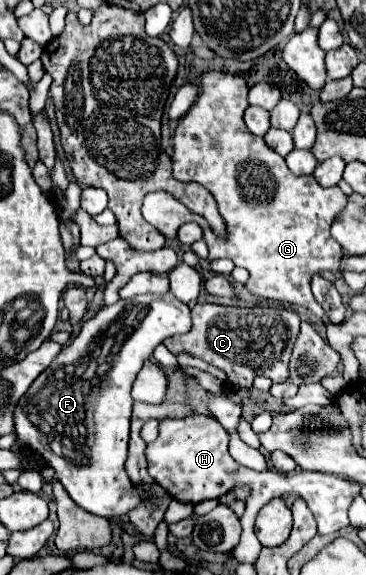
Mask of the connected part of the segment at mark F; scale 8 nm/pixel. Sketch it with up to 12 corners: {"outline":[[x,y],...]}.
{"outline":[[175,296],[83,322],[17,404],[17,436],[83,510],[115,520],[131,384],[185,334]]}

